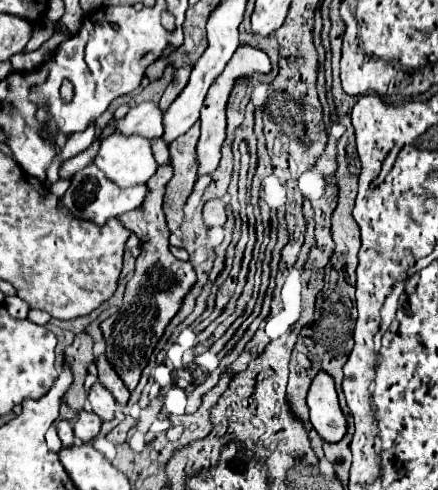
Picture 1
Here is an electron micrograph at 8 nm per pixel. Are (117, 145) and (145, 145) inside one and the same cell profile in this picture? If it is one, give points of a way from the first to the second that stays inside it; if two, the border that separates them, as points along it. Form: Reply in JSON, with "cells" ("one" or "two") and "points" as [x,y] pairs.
{"cells":"one","points":[[131,145]]}

